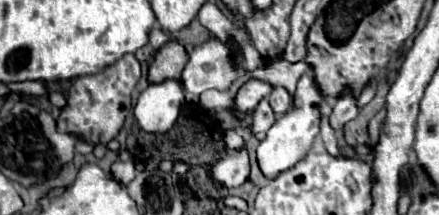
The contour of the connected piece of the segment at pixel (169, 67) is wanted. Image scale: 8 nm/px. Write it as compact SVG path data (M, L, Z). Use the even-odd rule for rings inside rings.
M168 42L164 44L156 56L154 56L154 62L148 70L148 82L150 84L160 84L168 78L180 78L180 72L186 64L188 56L186 56L186 50L182 44L178 42Z

